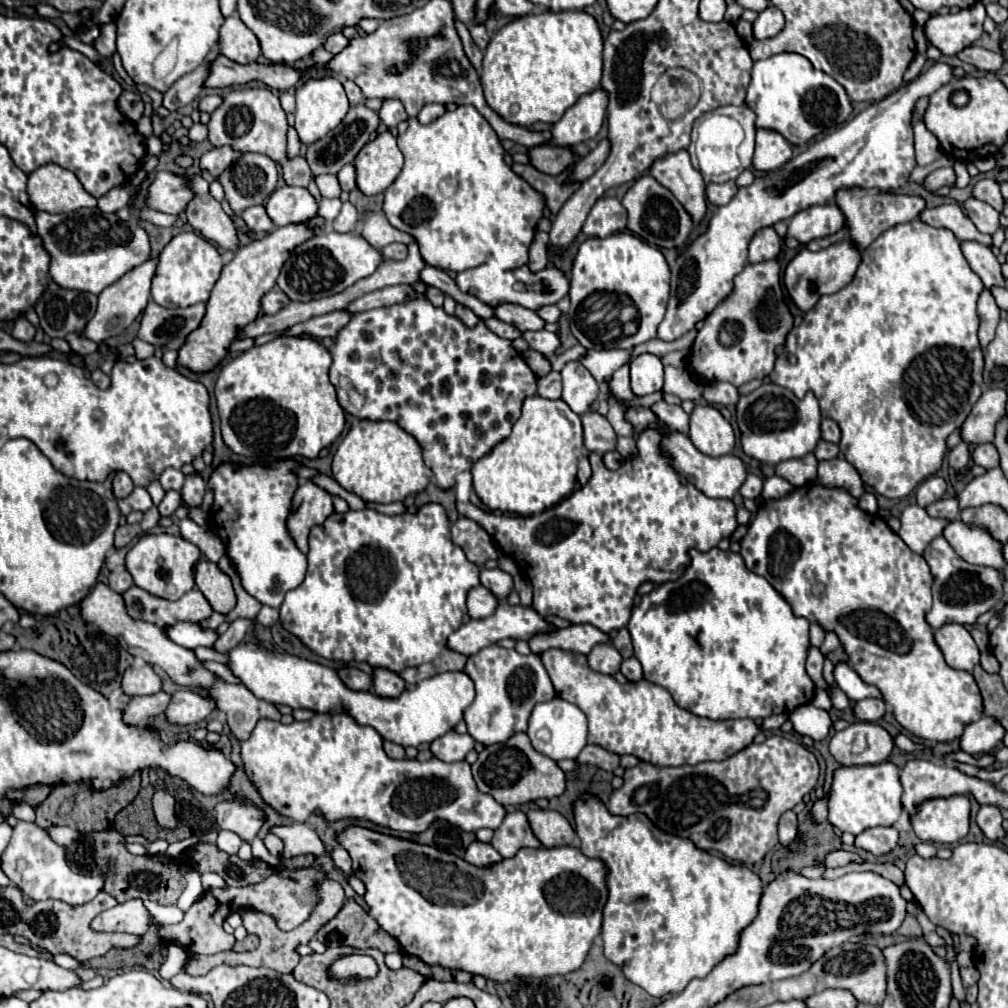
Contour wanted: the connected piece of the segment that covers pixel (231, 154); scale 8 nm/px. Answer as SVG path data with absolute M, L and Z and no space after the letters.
M222 146L222 148L212 148L200 158L200 168L210 172L212 176L220 176L230 164L234 164L240 158L240 152L234 150L232 146Z

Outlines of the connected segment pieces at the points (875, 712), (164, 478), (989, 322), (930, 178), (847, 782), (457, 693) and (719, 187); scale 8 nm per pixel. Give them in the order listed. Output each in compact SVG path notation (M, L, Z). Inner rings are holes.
M864 698L864 700L854 704L854 712L856 712L858 720L876 722L876 720L880 720L884 716L886 702L882 698Z
M166 468L160 476L160 484L164 490L182 490L184 484L184 474L176 468Z
M988 288L980 294L980 300L978 300L978 318L980 318L978 338L980 338L982 350L986 350L986 346L994 340L994 330L996 330L996 324L1000 322L1000 308L996 306L994 296L990 294Z
M940 168L940 170L934 170L932 174L926 176L924 186L926 186L926 190L936 190L942 186L954 186L954 182L956 182L954 168Z
M892 762L840 768L834 774L832 796L828 802L828 820L838 830L850 832L854 836L874 826L892 826L902 814L900 796L902 784L898 778L898 768Z
M254 642L228 650L226 658L226 666L256 698L292 708L308 708L314 712L346 710L360 724L376 728L384 740L396 742L404 748L432 742L452 730L462 720L464 708L468 708L468 704L474 700L474 684L468 680L468 676L464 676L464 672L444 672L422 680L414 690L404 690L398 698L380 698L372 692L348 690L338 674L328 666L308 662L286 652L272 652Z
M734 180L730 182L724 182L724 184L708 184L706 186L706 198L714 204L714 206L720 206L720 204L728 204L728 200L732 200L732 196L738 192L738 186Z

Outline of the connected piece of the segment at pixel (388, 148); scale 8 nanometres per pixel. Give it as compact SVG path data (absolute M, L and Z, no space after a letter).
M382 132L374 142L368 142L356 158L356 182L366 196L384 192L400 174L404 164L402 152L396 146L396 138L390 132Z

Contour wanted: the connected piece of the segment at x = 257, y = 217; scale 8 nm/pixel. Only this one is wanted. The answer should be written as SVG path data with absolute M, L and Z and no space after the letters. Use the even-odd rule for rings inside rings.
M252 206L252 208L246 208L242 212L242 220L248 224L248 228L256 234L268 234L276 228L276 224L270 220L270 216L266 214L266 208L264 206Z

